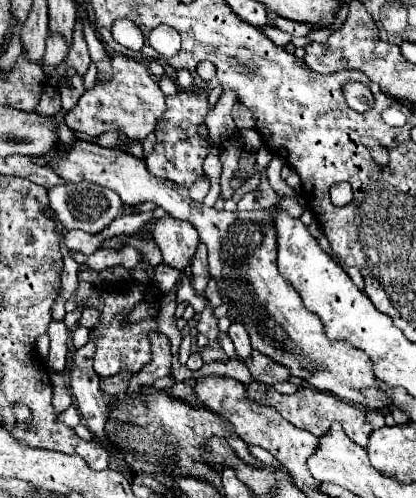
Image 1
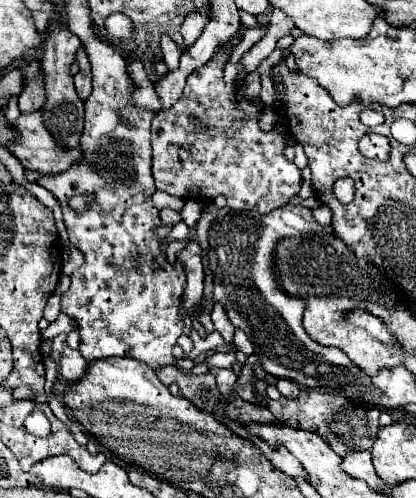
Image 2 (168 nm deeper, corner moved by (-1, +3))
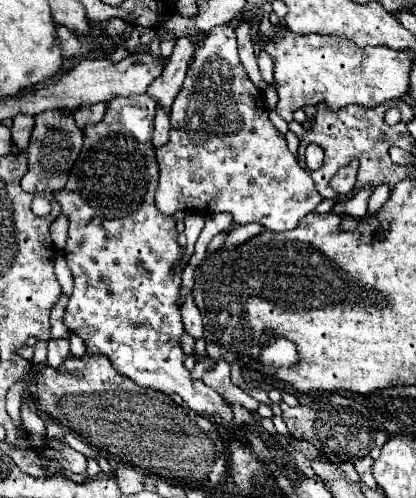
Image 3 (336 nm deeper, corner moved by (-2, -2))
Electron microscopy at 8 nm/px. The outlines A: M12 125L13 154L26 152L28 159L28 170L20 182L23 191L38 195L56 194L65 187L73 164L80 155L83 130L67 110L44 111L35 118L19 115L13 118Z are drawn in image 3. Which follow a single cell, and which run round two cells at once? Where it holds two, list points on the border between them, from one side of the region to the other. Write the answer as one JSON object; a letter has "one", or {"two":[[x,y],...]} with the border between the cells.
{"A":{"two":[[35,118],[30,135],[26,151]]}}

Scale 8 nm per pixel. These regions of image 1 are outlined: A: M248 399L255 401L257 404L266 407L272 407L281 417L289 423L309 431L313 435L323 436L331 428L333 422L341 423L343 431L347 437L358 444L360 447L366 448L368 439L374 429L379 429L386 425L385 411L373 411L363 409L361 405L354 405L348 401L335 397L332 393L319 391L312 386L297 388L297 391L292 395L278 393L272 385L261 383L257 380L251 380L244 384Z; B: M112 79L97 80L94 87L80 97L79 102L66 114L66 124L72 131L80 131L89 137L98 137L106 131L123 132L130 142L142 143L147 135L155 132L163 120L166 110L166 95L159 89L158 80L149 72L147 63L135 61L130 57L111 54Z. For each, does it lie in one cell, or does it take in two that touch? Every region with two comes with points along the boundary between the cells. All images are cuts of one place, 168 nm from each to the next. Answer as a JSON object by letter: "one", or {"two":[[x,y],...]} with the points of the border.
{"A":"one","B":"one"}

